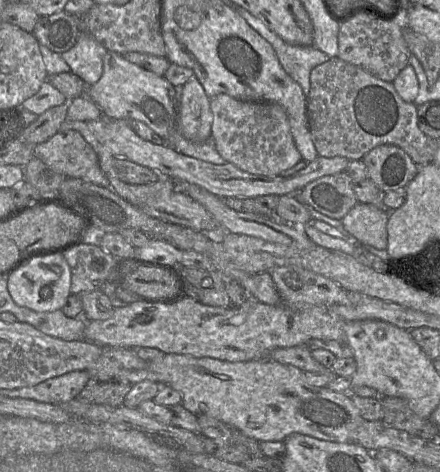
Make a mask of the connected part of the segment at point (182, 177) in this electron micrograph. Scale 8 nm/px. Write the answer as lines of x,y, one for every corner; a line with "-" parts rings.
102,117
87,121
98,141
103,144
114,157
126,158
139,165
158,172
162,177
175,181
198,185
220,198
256,198
264,195
290,195
300,192
308,183
323,176
343,172
350,162
346,157
326,158
318,156
307,166
289,177
254,175
243,171
231,163
212,164
175,151
166,143
158,145
139,137
132,129
129,121

